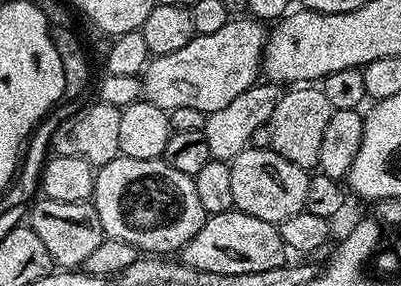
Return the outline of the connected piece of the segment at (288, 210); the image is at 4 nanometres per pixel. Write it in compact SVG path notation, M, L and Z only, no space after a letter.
M248 148L232 158L229 165L234 209L257 216L257 220L276 224L289 220L289 216L297 216L303 210L305 191L309 189L308 171L297 168L297 164L289 164L289 160L277 151Z

